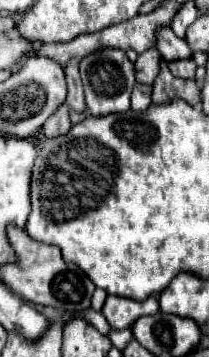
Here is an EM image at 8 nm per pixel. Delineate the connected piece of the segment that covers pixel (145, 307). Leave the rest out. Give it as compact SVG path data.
M107 296L101 312L113 330L123 330L123 328L131 328L137 318L155 314L157 310L159 310L159 302L155 296L149 296L143 302L131 302L131 298Z

